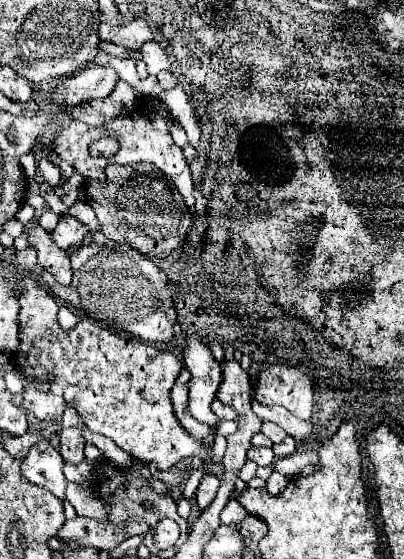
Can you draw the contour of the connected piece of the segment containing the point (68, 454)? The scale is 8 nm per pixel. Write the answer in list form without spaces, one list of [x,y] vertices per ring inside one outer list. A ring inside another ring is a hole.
[[[63,428],[59,432],[59,438],[61,438],[59,452],[67,464],[79,464],[85,460],[85,454],[83,454],[85,438],[79,428]]]

